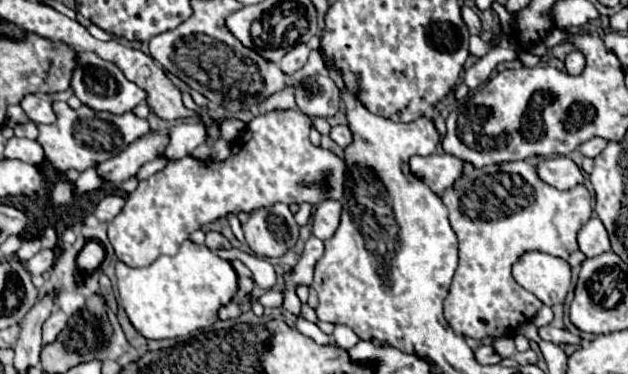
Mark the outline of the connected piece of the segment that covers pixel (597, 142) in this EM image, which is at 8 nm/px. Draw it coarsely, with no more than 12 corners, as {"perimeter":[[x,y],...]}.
{"perimeter":[[592,137],[580,145],[580,153],[596,157],[606,147],[606,139]]}

